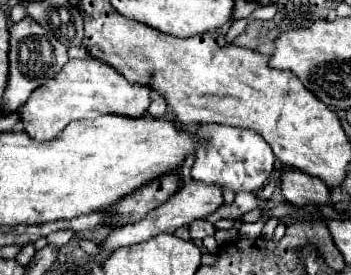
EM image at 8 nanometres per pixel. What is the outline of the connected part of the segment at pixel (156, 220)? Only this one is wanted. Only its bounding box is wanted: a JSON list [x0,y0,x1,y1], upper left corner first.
[103,181,223,253]

